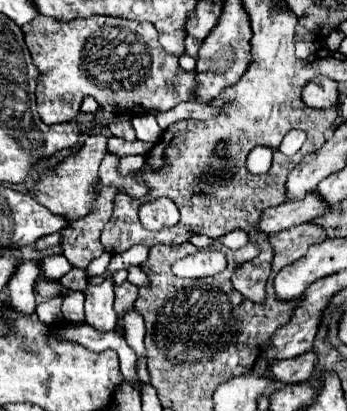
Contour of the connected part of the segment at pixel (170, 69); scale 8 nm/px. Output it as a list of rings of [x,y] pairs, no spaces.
[[[39,16],[23,26],[23,34],[33,62],[41,72],[37,112],[45,124],[73,120],[85,96],[93,96],[111,114],[165,112],[195,96],[195,72],[181,70],[177,58],[161,48],[157,30],[149,22],[141,24],[113,16],[57,22]]]

